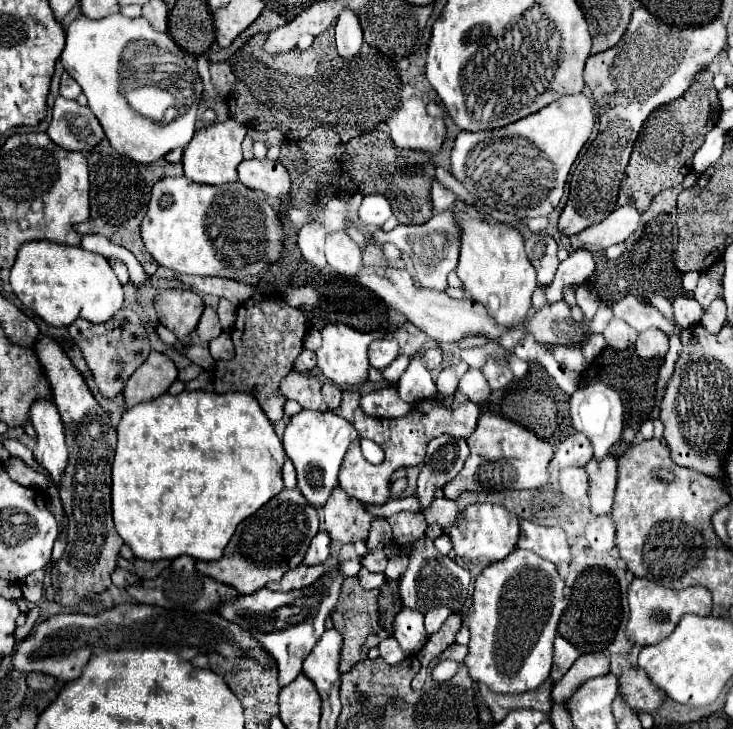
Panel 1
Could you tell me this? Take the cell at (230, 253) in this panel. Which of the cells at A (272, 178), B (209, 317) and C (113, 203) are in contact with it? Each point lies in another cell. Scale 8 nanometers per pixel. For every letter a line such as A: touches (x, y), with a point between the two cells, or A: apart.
A: touches (252, 188)
B: apart
C: touches (146, 213)

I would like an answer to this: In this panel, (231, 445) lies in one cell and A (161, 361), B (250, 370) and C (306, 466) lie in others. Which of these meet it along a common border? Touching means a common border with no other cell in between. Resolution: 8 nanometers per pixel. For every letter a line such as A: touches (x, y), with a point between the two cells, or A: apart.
A: touches (147, 400)
B: touches (252, 396)
C: touches (284, 448)

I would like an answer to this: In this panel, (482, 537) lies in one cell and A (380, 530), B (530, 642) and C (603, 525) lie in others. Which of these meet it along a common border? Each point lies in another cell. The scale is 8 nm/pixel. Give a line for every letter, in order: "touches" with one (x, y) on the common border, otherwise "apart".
A: apart
B: touches (501, 558)
C: apart

